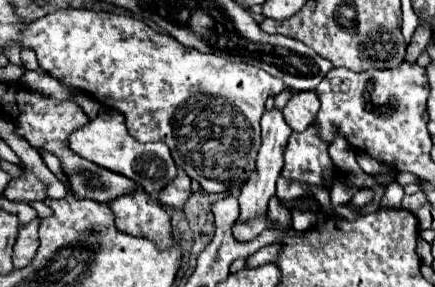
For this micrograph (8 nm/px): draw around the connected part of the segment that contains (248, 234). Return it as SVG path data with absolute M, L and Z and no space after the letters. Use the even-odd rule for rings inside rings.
M264 216L264 218L256 218L256 220L250 222L250 224L234 224L232 234L234 234L236 240L240 240L240 242L248 242L248 240L256 238L264 228L280 228L280 226L270 224L270 222L266 220L266 216Z

